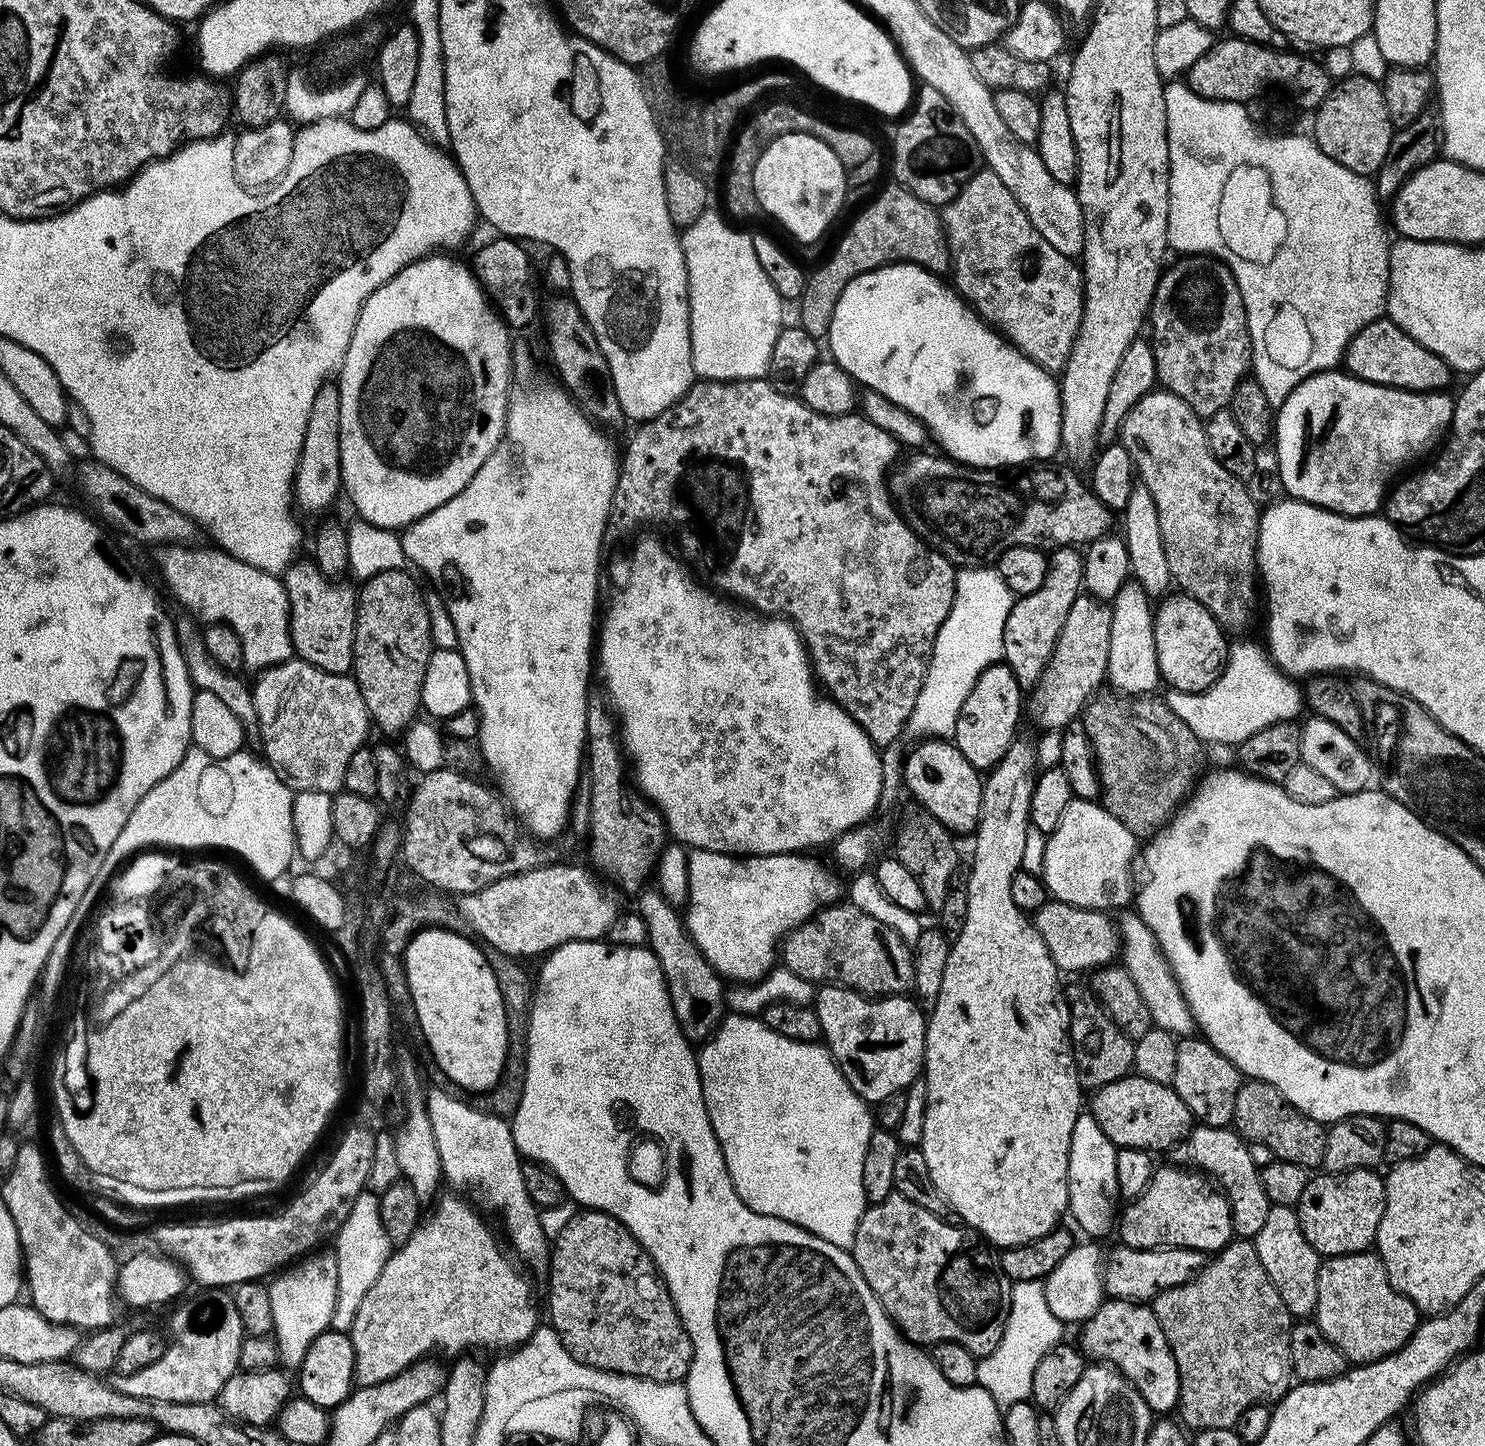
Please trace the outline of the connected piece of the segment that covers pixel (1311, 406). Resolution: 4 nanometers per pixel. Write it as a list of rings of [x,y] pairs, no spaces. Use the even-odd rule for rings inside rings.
[[[1344,370],[1314,373],[1292,391],[1274,416],[1276,460],[1280,463],[1280,484],[1288,491],[1285,493],[1293,500],[1317,504],[1341,516],[1379,513],[1393,483],[1392,475],[1403,473],[1403,468],[1414,463],[1427,448],[1435,449],[1447,433],[1454,403],[1448,395],[1447,391],[1422,393],[1387,388],[1349,376]]]

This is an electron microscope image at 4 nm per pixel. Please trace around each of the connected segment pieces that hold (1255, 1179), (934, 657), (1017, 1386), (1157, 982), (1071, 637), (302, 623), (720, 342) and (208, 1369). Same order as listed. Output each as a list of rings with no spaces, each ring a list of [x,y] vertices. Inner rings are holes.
[[[1197,1123],[1188,1132],[1188,1137],[1168,1149],[1167,1159],[1177,1168],[1203,1172],[1222,1189],[1232,1204],[1232,1231],[1240,1238],[1254,1238],[1266,1223],[1273,1204],[1268,1200],[1260,1169],[1254,1158],[1250,1158],[1249,1141],[1231,1127],[1215,1128],[1209,1124]]]
[[[992,566],[983,568],[959,569],[955,578],[955,596],[951,604],[950,614],[939,627],[938,636],[935,639],[931,650],[931,658],[928,660],[927,674],[924,675],[922,690],[919,691],[918,699],[907,719],[901,739],[890,742],[889,746],[881,749],[880,765],[882,766],[882,790],[879,791],[879,800],[876,803],[879,815],[888,813],[898,802],[900,794],[904,792],[904,758],[908,748],[904,746],[906,741],[909,744],[919,742],[923,739],[951,739],[957,728],[957,716],[961,713],[961,706],[969,697],[974,682],[991,664],[999,663],[1004,654],[1004,630],[1006,618],[1012,609],[1014,594],[1006,586],[1005,580]]]
[[[1038,1280],[1013,1284],[1010,1314],[1007,1315],[1006,1330],[995,1350],[978,1361],[977,1385],[987,1390],[1001,1412],[1020,1401],[1031,1397],[1030,1385],[1034,1369],[1056,1344],[1061,1343],[1063,1321],[1054,1317],[1046,1303],[1043,1283]]]
[[[1135,910],[1121,911],[1118,916],[1118,927],[1122,945],[1122,967],[1130,974],[1130,978],[1134,978],[1134,986],[1138,986],[1138,994],[1142,994],[1150,1010],[1153,1025],[1166,1029],[1177,1038],[1193,1035],[1192,1011],[1184,1000],[1180,984],[1172,973],[1172,967],[1164,957],[1164,951],[1160,949],[1156,936]]]
[[[1081,594],[1076,597],[1074,606],[1070,606],[1070,614],[1066,614],[1066,622],[1056,639],[1052,657],[1048,660],[1042,678],[1031,689],[1032,701],[1027,701],[1026,708],[1032,711],[1032,716],[1040,720],[1040,728],[1065,729],[1069,723],[1075,721],[1083,713],[1085,705],[1101,691],[1108,674],[1108,655],[1110,654],[1110,622],[1112,609],[1107,603],[1101,602],[1091,594]]]
[[[312,562],[289,564],[288,569],[282,573],[282,579],[288,595],[293,653],[307,664],[321,668],[323,672],[339,676],[351,673],[357,589],[324,576]]]
[[[705,210],[690,227],[683,229],[682,243],[684,245],[684,261],[686,262],[686,274],[688,275],[688,321],[690,322],[690,350],[692,351],[692,370],[702,380],[759,380],[767,377],[770,366],[770,354],[774,354],[774,338],[778,338],[780,329],[785,323],[784,308],[785,301],[781,300],[778,290],[770,286],[770,278],[762,271],[761,264],[754,254],[754,242],[749,233],[739,232],[727,224],[729,221],[723,215]]]
[[[217,1291],[209,1300],[204,1298],[199,1303],[202,1308],[213,1312],[212,1316],[217,1325],[214,1324],[211,1330],[196,1333],[194,1337],[196,1352],[192,1346],[165,1351],[164,1356],[158,1358],[158,1362],[140,1368],[129,1376],[117,1375],[114,1387],[118,1391],[133,1395],[134,1398],[174,1403],[206,1403],[219,1397],[226,1378],[233,1376],[240,1368],[240,1351],[246,1333],[238,1308],[232,1301],[231,1291]],[[216,1308],[219,1310],[216,1311]]]

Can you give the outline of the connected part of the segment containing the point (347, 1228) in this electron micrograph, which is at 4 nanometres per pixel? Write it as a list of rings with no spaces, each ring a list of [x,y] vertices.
[[[370,1190],[360,1192],[351,1206],[350,1214],[337,1232],[334,1243],[334,1253],[338,1266],[337,1302],[333,1314],[331,1329],[337,1332],[351,1331],[358,1306],[362,1298],[378,1280],[383,1266],[392,1253],[392,1245],[382,1227],[380,1200],[377,1193]]]

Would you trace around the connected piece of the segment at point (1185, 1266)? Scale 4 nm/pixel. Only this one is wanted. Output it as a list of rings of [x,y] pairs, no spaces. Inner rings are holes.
[[[1126,1248],[1116,1249],[1106,1256],[1104,1266],[1104,1290],[1109,1297],[1117,1300],[1134,1300],[1151,1302],[1158,1294],[1170,1290],[1174,1286],[1182,1286],[1191,1276],[1195,1276],[1206,1263],[1203,1252],[1195,1252],[1189,1248]]]

